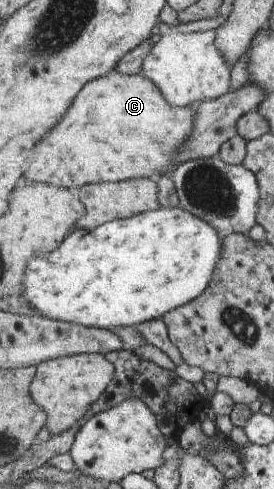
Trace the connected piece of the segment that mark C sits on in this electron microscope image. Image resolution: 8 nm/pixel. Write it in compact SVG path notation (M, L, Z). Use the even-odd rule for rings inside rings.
M115 68L79 91L79 100L63 124L35 146L27 178L77 191L90 184L157 179L173 173L179 166L176 157L194 134L197 107L176 107L143 72L128 75Z

